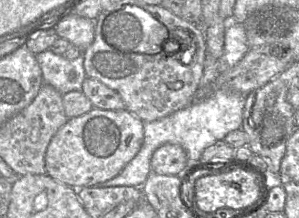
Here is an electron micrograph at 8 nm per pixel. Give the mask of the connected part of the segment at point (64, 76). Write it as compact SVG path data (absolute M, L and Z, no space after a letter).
M50 50L35 54L35 57L42 71L44 84L51 85L62 95L82 90L82 83L87 77L83 52L73 60Z

